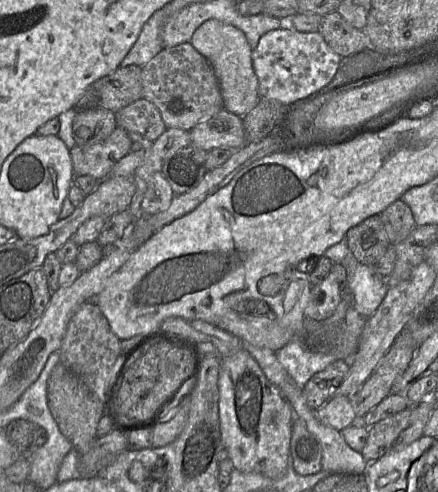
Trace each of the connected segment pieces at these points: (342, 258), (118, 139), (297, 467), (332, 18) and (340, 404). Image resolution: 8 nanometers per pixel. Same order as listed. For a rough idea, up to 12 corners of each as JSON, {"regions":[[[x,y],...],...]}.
{"regions":[[[345,238],[324,257],[346,269],[356,311],[366,319],[389,289],[373,266],[358,262]],[[117,126],[102,142],[69,150],[75,176],[107,178],[130,152]],[[296,416],[289,452],[299,475],[322,470],[319,441]],[[336,11],[322,16],[319,33],[342,58],[371,48],[364,30]],[[333,396],[316,411],[338,431],[357,424],[351,400]]]}

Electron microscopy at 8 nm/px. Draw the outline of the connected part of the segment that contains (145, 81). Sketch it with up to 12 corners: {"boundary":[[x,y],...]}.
{"boundary":[[190,42],[142,68],[142,98],[167,128],[224,109],[213,68]]}

